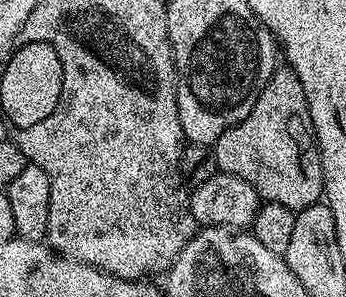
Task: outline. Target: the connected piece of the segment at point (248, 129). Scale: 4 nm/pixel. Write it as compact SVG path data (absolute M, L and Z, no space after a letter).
M288 66L275 67L274 76L260 98L256 98L248 118L224 130L212 147L219 172L244 178L263 201L301 210L323 199L322 156L314 136L308 98L300 78Z

